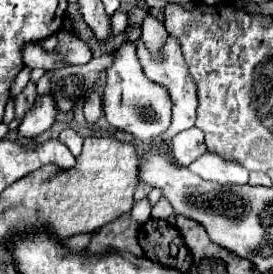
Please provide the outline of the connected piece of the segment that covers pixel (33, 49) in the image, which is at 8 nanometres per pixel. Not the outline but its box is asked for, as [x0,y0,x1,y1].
[22,42,54,68]

